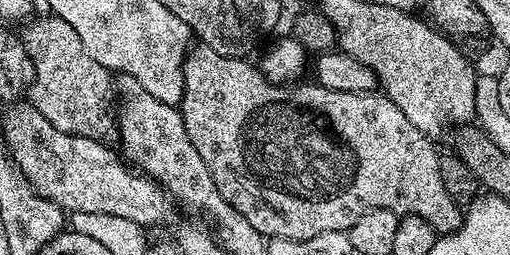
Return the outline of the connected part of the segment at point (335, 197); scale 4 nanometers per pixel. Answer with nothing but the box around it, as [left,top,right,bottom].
[179,45,441,239]

